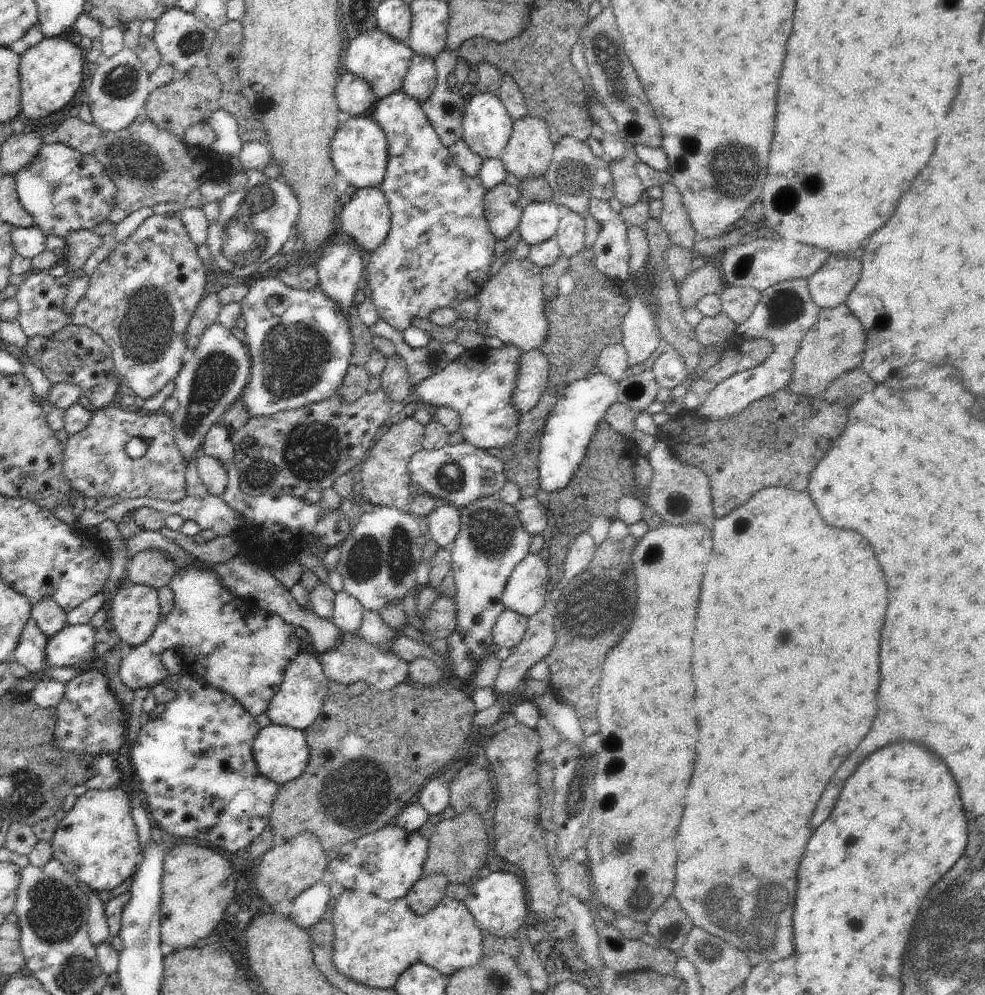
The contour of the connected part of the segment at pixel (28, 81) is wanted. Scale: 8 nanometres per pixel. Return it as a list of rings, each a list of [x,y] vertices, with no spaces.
[[[45,37],[20,58],[19,74],[22,113],[32,120],[48,118],[74,98],[84,76],[84,51],[64,38]]]

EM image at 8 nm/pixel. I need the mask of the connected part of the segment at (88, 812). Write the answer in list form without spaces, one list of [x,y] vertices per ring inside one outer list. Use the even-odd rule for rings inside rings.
[[[111,787],[107,790],[88,790],[76,800],[74,808],[67,812],[58,824],[51,846],[54,850],[53,858],[58,860],[64,869],[74,875],[78,881],[84,882],[96,893],[106,890],[110,894],[112,890],[134,875],[137,864],[140,862],[141,848],[128,794],[119,787]]]

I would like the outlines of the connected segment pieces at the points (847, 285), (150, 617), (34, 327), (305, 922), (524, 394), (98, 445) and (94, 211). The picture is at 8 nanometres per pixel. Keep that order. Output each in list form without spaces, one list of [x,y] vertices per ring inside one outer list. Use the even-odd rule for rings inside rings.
[[[839,256],[823,270],[809,278],[809,292],[812,300],[822,310],[836,308],[847,301],[848,295],[856,286],[862,270],[860,262],[848,262]]]
[[[132,584],[118,588],[110,597],[113,630],[121,641],[121,649],[128,650],[145,644],[161,622],[159,592],[156,588],[144,584]]]
[[[33,272],[26,280],[21,280],[16,292],[15,300],[19,305],[18,322],[27,338],[34,336],[46,336],[52,338],[56,332],[60,332],[64,326],[68,325],[68,316],[62,312],[64,310],[64,298],[66,298],[65,284],[58,284],[58,280],[50,276],[47,272]]]
[[[323,881],[312,884],[300,896],[293,900],[289,918],[298,926],[308,931],[329,914],[328,903],[331,900],[329,884]]]
[[[538,349],[523,352],[520,356],[520,370],[516,378],[516,390],[512,404],[520,416],[528,414],[542,398],[548,384],[549,359]]]
[[[117,403],[96,410],[83,430],[62,444],[64,457],[62,472],[70,487],[86,498],[136,499],[152,498],[180,502],[186,495],[188,460],[174,444],[173,414],[164,411],[150,413],[125,409]],[[132,438],[147,441],[148,450],[141,458],[132,459],[126,453],[126,444]]]
[[[62,142],[44,143],[34,160],[15,178],[18,201],[46,237],[67,238],[70,232],[92,231],[116,209],[116,183],[108,174],[90,155]]]

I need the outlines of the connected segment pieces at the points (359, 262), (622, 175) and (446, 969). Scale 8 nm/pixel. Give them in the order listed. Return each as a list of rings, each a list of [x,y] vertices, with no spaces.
[[[330,241],[314,261],[319,287],[338,302],[344,316],[349,316],[356,291],[364,284],[366,259],[354,243]]]
[[[630,149],[622,160],[610,163],[610,172],[613,179],[613,195],[623,206],[636,204],[644,194],[643,184],[637,174],[640,162],[636,150]]]
[[[444,897],[426,916],[421,917],[422,952],[419,962],[433,967],[446,977],[453,976],[458,970],[478,965],[483,956],[484,933],[468,910],[465,901]]]

